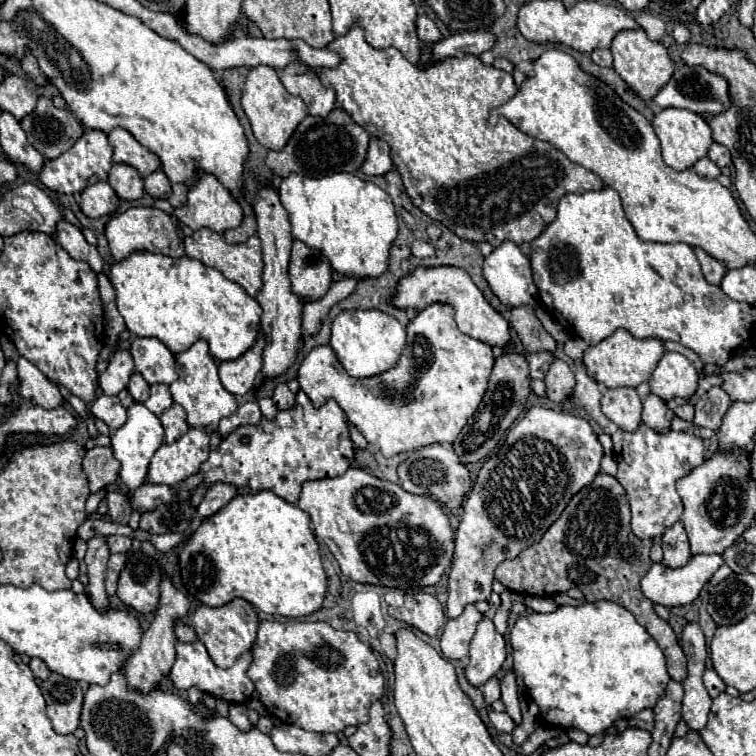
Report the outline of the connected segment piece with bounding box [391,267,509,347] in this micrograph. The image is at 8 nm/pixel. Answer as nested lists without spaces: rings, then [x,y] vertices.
[[[417,267],[413,273],[405,275],[397,287],[395,287],[395,295],[391,299],[391,303],[403,311],[413,309],[413,311],[421,311],[425,307],[429,307],[431,303],[447,303],[455,309],[455,321],[459,331],[463,331],[465,335],[485,341],[489,345],[501,345],[507,347],[509,343],[509,323],[485,301],[483,293],[477,289],[477,285],[473,285],[471,277],[459,269],[459,267]]]

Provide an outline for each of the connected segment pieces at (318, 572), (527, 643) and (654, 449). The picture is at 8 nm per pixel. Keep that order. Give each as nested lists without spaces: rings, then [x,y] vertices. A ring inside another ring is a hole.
[[[271,491],[237,495],[215,515],[203,519],[203,523],[189,535],[179,551],[181,577],[195,587],[195,597],[207,607],[221,607],[235,597],[249,601],[253,607],[269,615],[305,617],[321,609],[325,599],[325,581],[319,545],[311,533],[309,515],[297,505],[291,505]]]
[[[595,601],[595,603],[585,603],[585,605],[579,605],[579,607],[571,607],[571,605],[565,605],[565,607],[559,607],[557,611],[553,613],[527,613],[523,617],[519,617],[519,621],[515,623],[515,627],[511,629],[509,633],[509,643],[513,647],[513,671],[517,675],[523,677],[525,681],[525,687],[529,691],[529,697],[539,705],[539,717],[541,717],[541,723],[549,725],[549,727],[559,727],[559,729],[581,729],[585,731],[587,735],[599,735],[601,731],[609,729],[611,725],[615,725],[615,721],[621,721],[621,719],[631,719],[633,715],[637,715],[639,711],[643,709],[653,709],[657,699],[661,697],[661,693],[665,693],[665,687],[667,683],[671,681],[667,669],[665,669],[665,655],[661,651],[661,647],[655,643],[655,639],[647,633],[647,629],[643,625],[639,625],[635,621],[635,617],[621,605],[613,603],[613,601]]]
[[[645,423],[637,431],[611,431],[613,455],[617,459],[617,481],[625,487],[631,505],[631,531],[639,539],[661,537],[669,525],[677,523],[683,515],[683,503],[675,491],[675,481],[687,475],[703,461],[703,439],[687,431],[657,433]]]

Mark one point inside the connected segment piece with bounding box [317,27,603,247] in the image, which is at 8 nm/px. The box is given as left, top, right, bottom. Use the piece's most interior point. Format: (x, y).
(493, 183)

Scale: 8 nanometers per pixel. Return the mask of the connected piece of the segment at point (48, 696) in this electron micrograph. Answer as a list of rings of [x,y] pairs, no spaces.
[[[51,671],[49,679],[41,683],[41,693],[47,701],[47,717],[57,733],[73,733],[79,727],[83,691],[77,681],[61,677]]]

